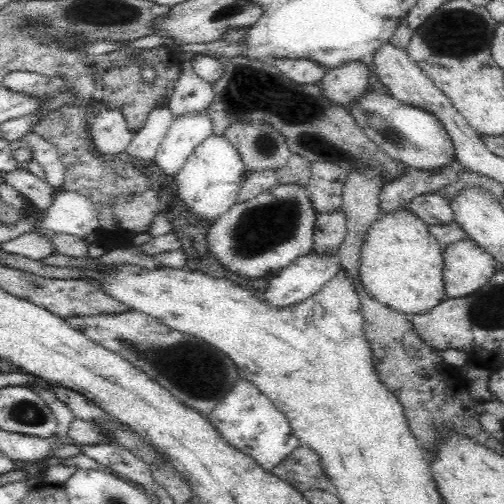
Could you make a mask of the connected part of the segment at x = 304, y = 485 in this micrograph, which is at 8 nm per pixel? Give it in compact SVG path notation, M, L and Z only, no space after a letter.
M306 446L296 447L271 473L302 493L306 490L335 490L321 467L318 454Z

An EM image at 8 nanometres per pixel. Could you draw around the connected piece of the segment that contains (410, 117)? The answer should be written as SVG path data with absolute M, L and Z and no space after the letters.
M366 90L348 108L363 134L372 140L386 155L402 162L413 172L417 170L440 170L456 160L452 140L439 118L428 111L410 106L380 91Z

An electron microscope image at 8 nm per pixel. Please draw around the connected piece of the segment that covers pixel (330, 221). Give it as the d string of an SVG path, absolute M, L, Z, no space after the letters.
M342 209L317 215L312 251L336 255L340 243L345 239L347 233L346 222L346 215Z

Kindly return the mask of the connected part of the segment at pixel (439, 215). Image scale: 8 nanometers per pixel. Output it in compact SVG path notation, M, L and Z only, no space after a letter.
M422 194L412 198L406 207L427 225L443 225L455 220L451 204L440 195Z

